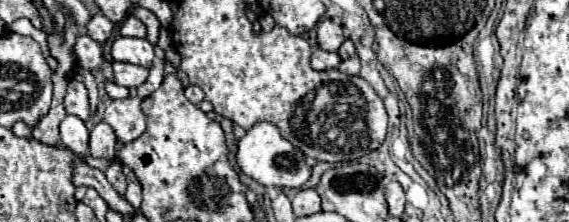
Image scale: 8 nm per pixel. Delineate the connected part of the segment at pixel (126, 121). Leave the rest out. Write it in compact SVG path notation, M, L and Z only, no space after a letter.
M124 98L124 100L112 100L106 108L104 122L108 122L116 138L126 144L136 140L146 130L146 116L140 108L140 98Z

